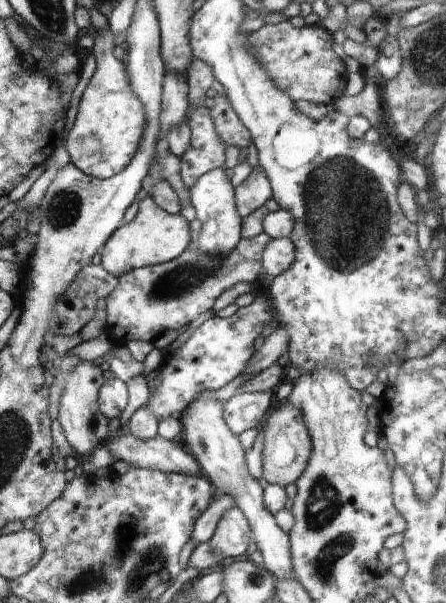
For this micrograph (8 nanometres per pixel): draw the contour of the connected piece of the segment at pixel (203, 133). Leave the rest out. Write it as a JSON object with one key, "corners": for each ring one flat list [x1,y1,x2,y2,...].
{"corners":[[210,104,188,109,187,123,191,128,191,141,180,159,181,177,190,190,208,171,225,168,226,145,217,135]]}

